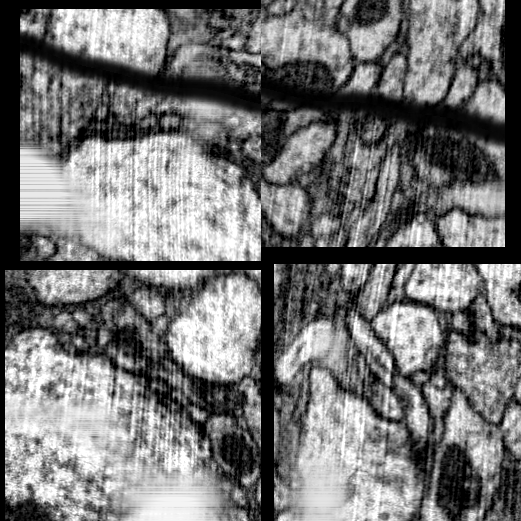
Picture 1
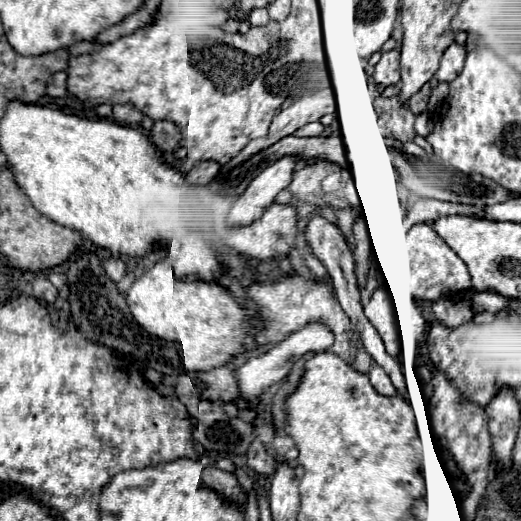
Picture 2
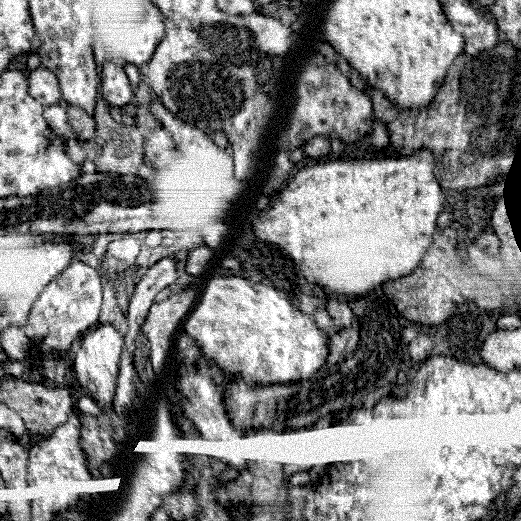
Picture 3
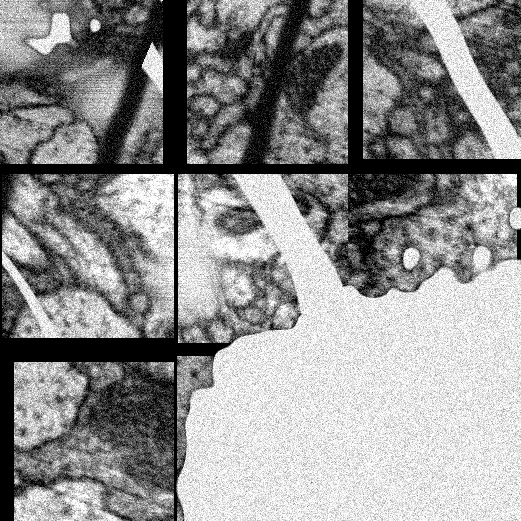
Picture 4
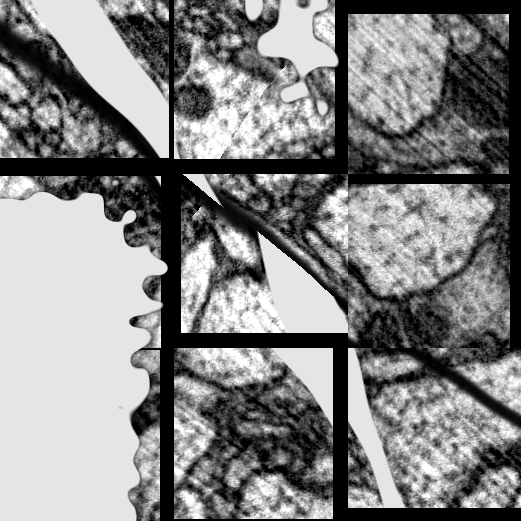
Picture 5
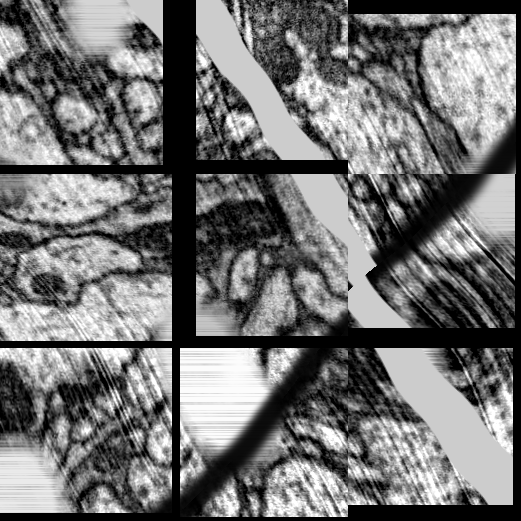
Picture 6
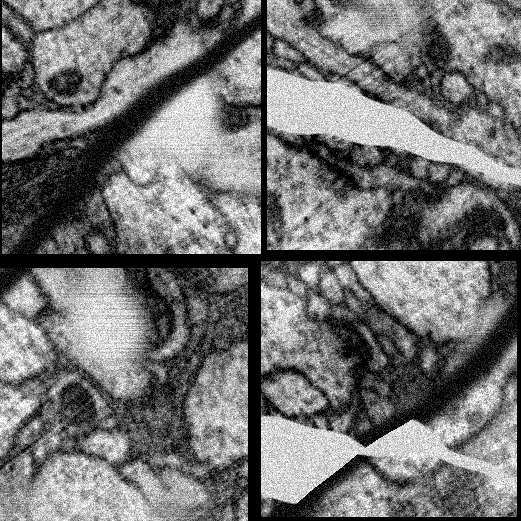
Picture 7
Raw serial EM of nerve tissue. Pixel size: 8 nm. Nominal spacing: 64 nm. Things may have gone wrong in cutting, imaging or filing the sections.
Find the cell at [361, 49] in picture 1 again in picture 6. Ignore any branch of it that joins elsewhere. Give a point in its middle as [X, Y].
[139, 47]

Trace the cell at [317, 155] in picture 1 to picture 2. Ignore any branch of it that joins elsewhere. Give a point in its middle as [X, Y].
[260, 193]

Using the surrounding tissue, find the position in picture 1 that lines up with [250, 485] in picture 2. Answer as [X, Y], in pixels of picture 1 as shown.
[252, 516]

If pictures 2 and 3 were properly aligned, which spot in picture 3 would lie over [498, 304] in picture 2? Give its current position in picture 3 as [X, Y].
[4, 355]

